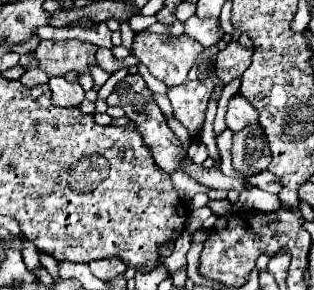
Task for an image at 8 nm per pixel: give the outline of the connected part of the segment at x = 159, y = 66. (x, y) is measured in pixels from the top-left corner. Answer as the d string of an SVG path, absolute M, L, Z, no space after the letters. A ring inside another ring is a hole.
M140 32L134 38L134 56L142 58L150 74L166 86L180 86L202 52L204 48L186 34L172 44L166 44L158 34Z

